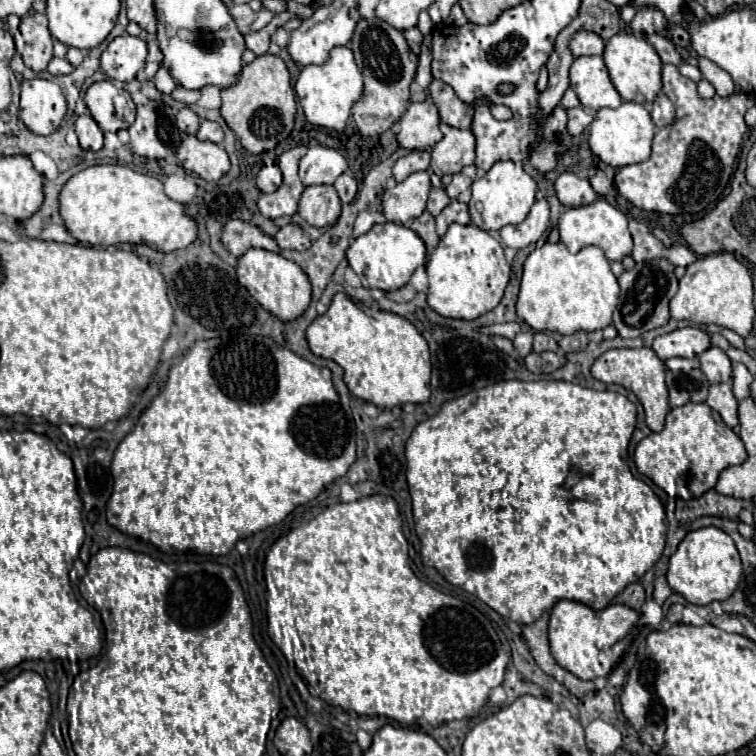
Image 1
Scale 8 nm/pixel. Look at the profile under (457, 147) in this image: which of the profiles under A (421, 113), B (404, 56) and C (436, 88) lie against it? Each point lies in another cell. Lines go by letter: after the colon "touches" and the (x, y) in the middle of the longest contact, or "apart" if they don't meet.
A: touches (441, 136)
B: apart
C: touches (455, 127)

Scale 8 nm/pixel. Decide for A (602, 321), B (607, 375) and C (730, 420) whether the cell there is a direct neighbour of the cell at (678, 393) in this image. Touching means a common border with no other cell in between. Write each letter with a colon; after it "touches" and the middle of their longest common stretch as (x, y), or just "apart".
A: apart
B: touches (667, 389)
C: touches (707, 393)

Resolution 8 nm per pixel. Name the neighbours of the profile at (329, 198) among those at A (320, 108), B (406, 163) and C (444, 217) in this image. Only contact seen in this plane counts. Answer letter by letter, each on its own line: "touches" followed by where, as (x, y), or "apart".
A: apart
B: apart
C: apart

